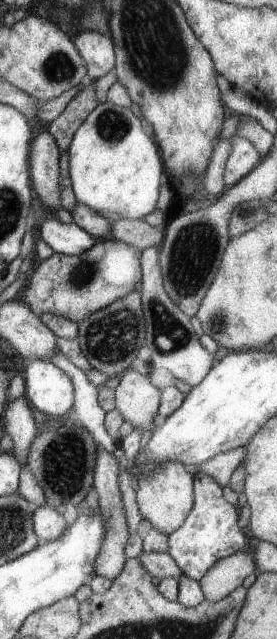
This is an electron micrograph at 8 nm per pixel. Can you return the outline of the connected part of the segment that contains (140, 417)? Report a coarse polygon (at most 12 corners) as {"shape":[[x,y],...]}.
{"shape":[[121,374],[116,408],[151,435],[161,392],[147,375]]}

